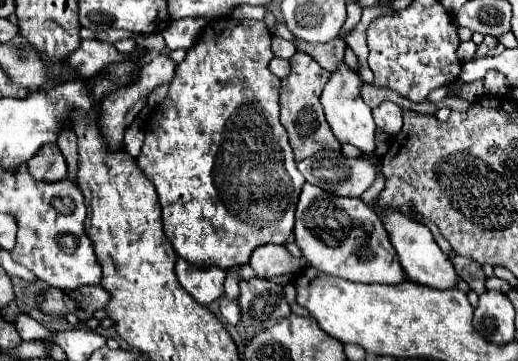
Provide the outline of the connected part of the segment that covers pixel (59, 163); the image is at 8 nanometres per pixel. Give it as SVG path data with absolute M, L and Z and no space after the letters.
M47 144L45 148L41 148L41 152L37 152L37 156L33 156L33 160L27 162L27 166L29 166L29 174L33 176L33 180L59 182L67 174L65 158L59 152L59 148L53 144Z

